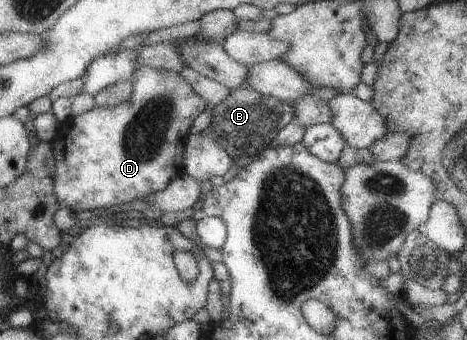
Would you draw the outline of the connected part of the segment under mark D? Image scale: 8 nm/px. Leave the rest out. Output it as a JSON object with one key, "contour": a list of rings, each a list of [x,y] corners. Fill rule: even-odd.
{"contour":[[[142,66],[130,76],[131,92],[128,100],[114,106],[97,106],[72,117],[72,124],[55,143],[55,161],[52,190],[58,204],[73,212],[110,208],[130,200],[144,200],[148,194],[162,190],[176,176],[183,173],[182,155],[185,138],[192,120],[207,104],[192,90],[178,72]]]}

